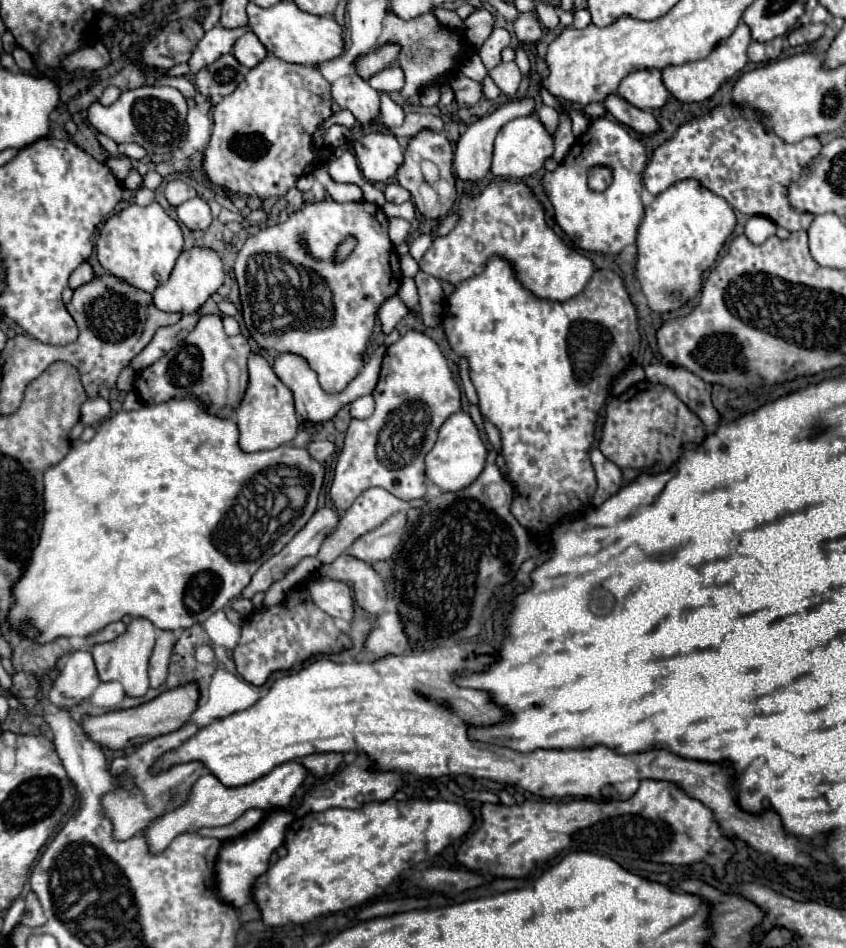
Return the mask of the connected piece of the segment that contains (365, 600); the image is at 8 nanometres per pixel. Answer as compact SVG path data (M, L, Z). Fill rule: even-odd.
M342 554L332 564L324 565L320 574L324 577L348 582L354 588L354 602L368 614L382 614L388 592L384 578L366 562L354 562L354 558L346 558Z

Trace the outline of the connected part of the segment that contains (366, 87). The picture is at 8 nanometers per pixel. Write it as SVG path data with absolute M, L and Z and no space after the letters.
M356 72L332 84L332 98L342 110L350 110L362 126L376 120L380 110L380 94Z

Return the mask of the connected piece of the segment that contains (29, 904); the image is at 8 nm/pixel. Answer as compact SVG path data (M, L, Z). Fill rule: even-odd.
M30 892L26 896L26 912L20 920L20 924L28 924L28 926L34 926L34 924L44 924L42 920L46 920L44 912L42 912L42 906L38 902L38 898L34 898L34 892ZM40 920L40 922L38 922Z

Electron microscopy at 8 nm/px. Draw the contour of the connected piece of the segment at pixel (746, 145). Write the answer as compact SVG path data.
M728 102L712 108L704 116L684 122L670 140L658 146L644 170L644 186L648 192L660 194L678 180L696 178L702 186L726 198L734 210L740 210L746 216L766 216L790 232L806 230L814 216L790 210L786 186L802 174L802 166L808 166L820 150L822 144L818 136L788 144L774 132L766 130L762 114L756 116L754 110Z

